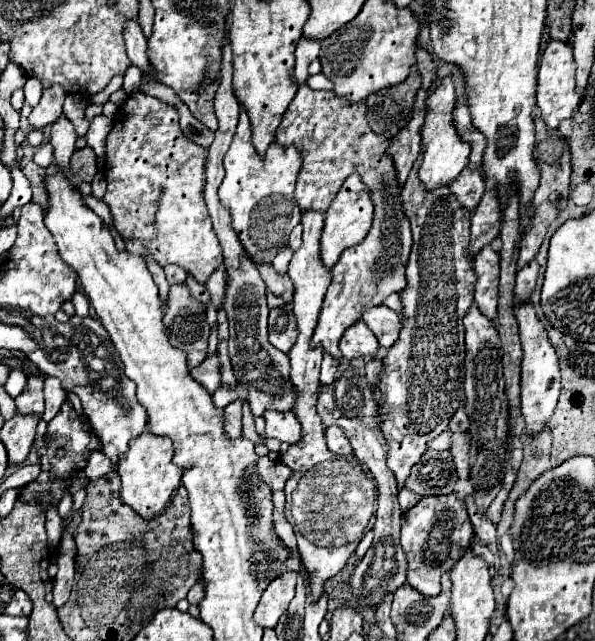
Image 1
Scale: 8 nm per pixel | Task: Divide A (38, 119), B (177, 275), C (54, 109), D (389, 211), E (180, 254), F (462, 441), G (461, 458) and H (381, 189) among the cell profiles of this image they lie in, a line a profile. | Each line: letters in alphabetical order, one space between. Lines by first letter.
A C
B
D H
E
F G

